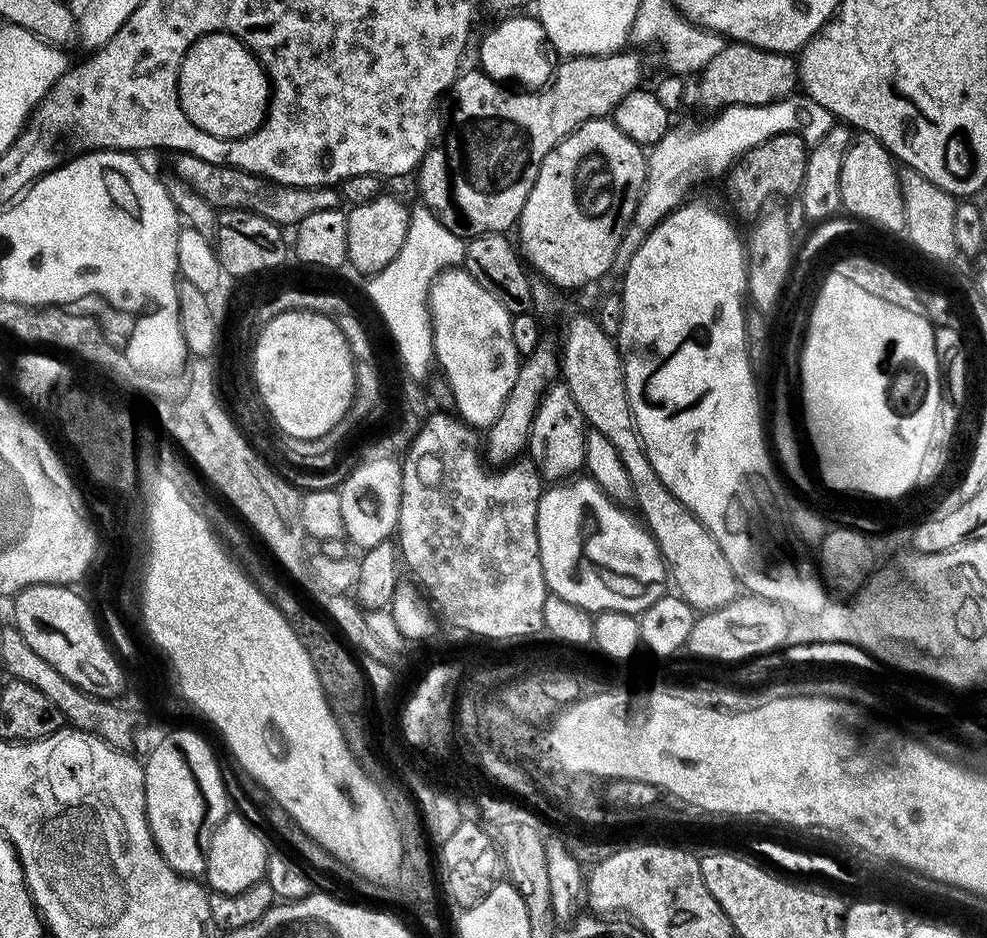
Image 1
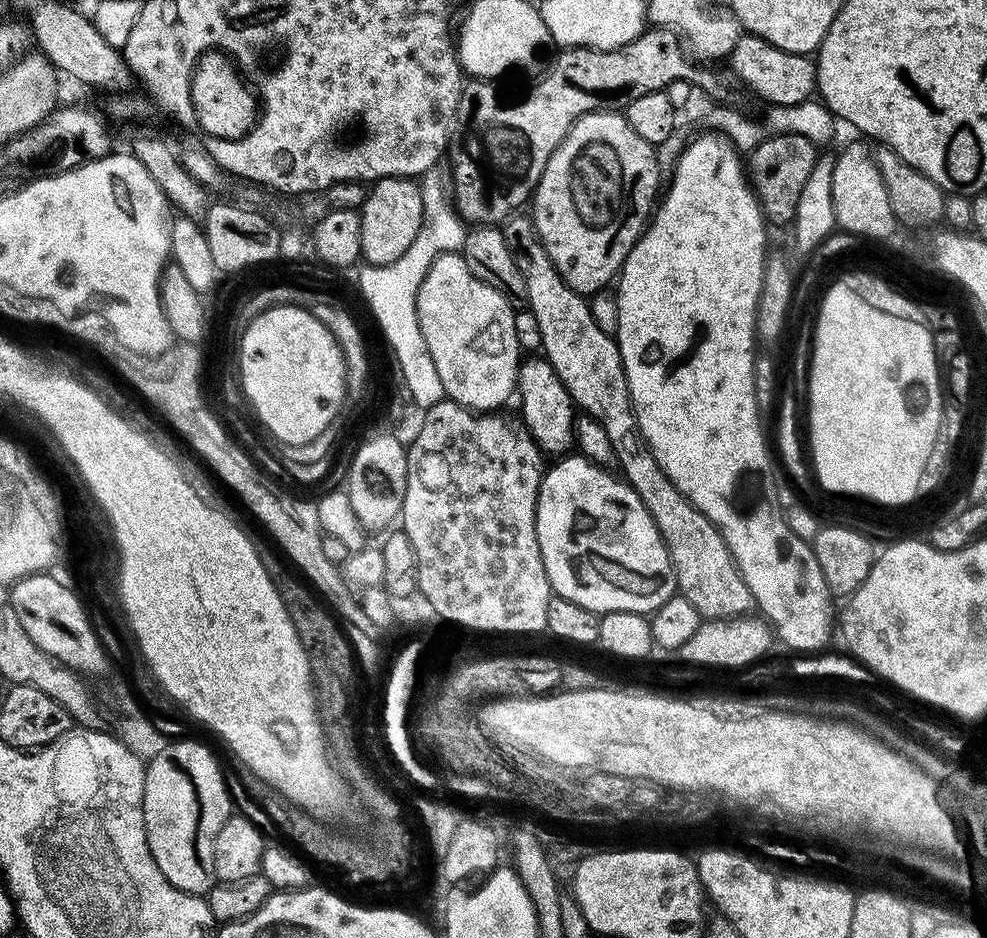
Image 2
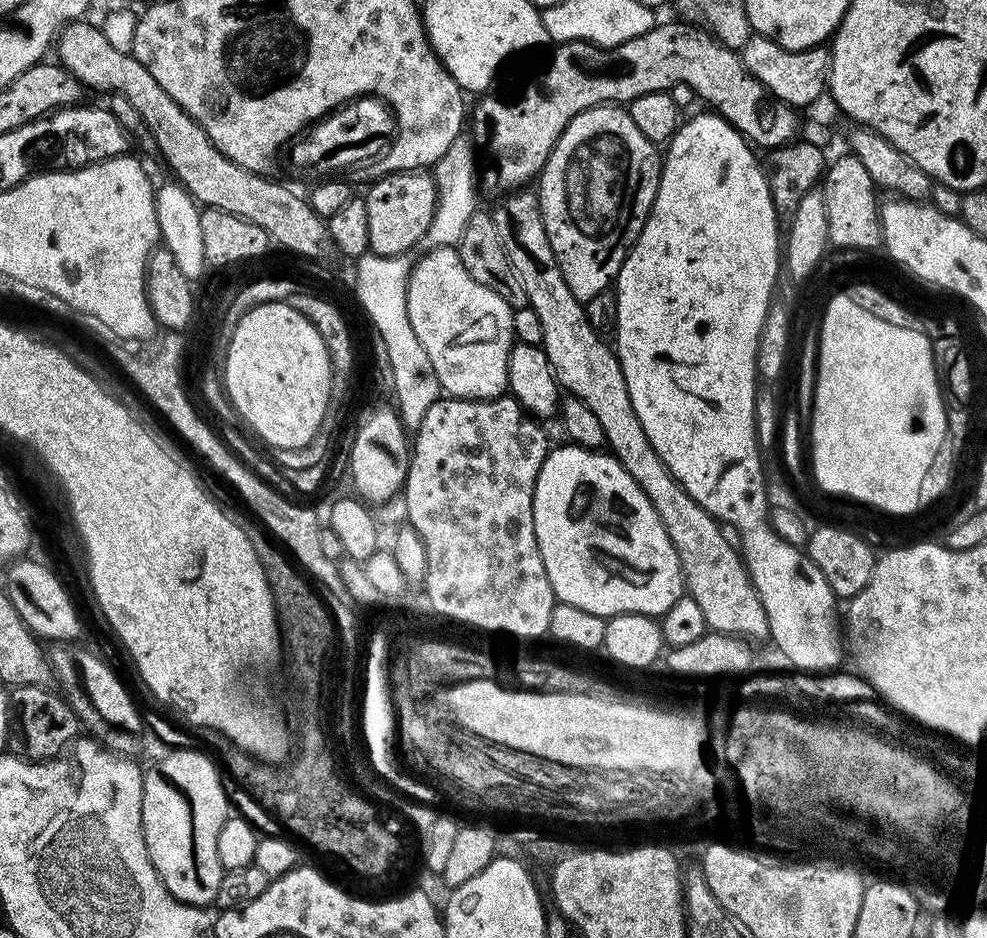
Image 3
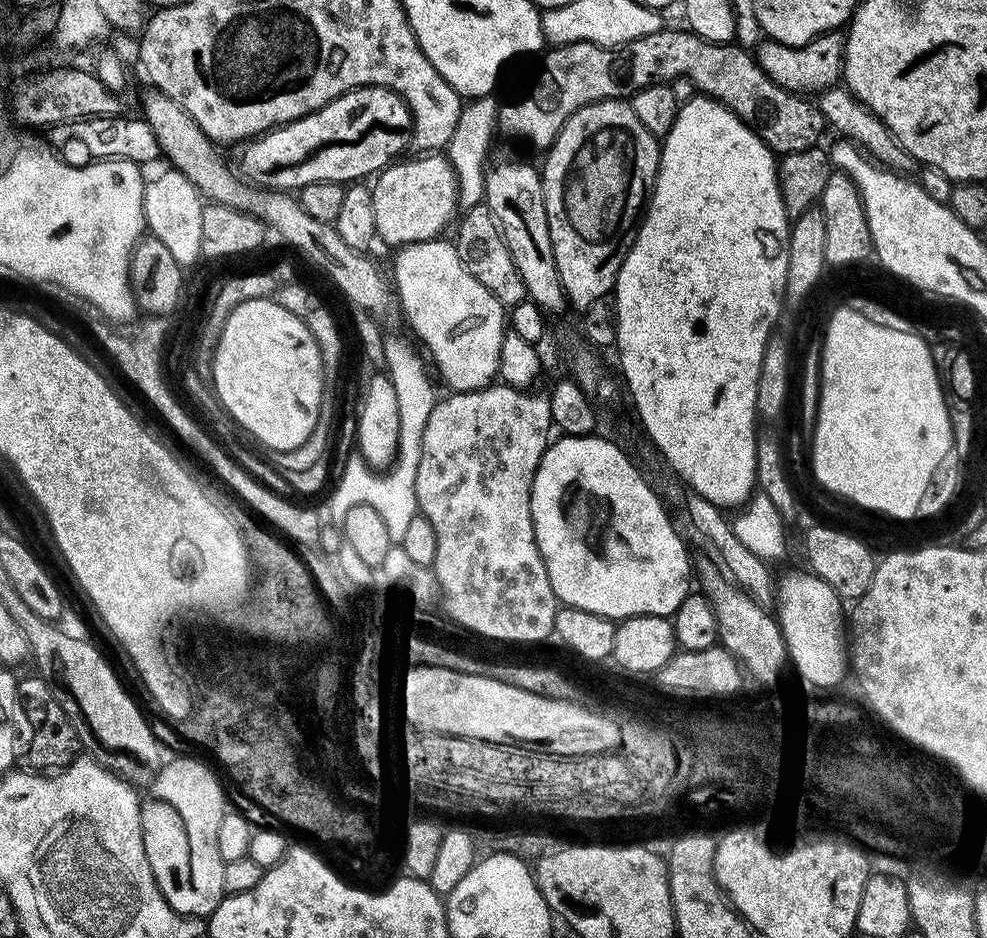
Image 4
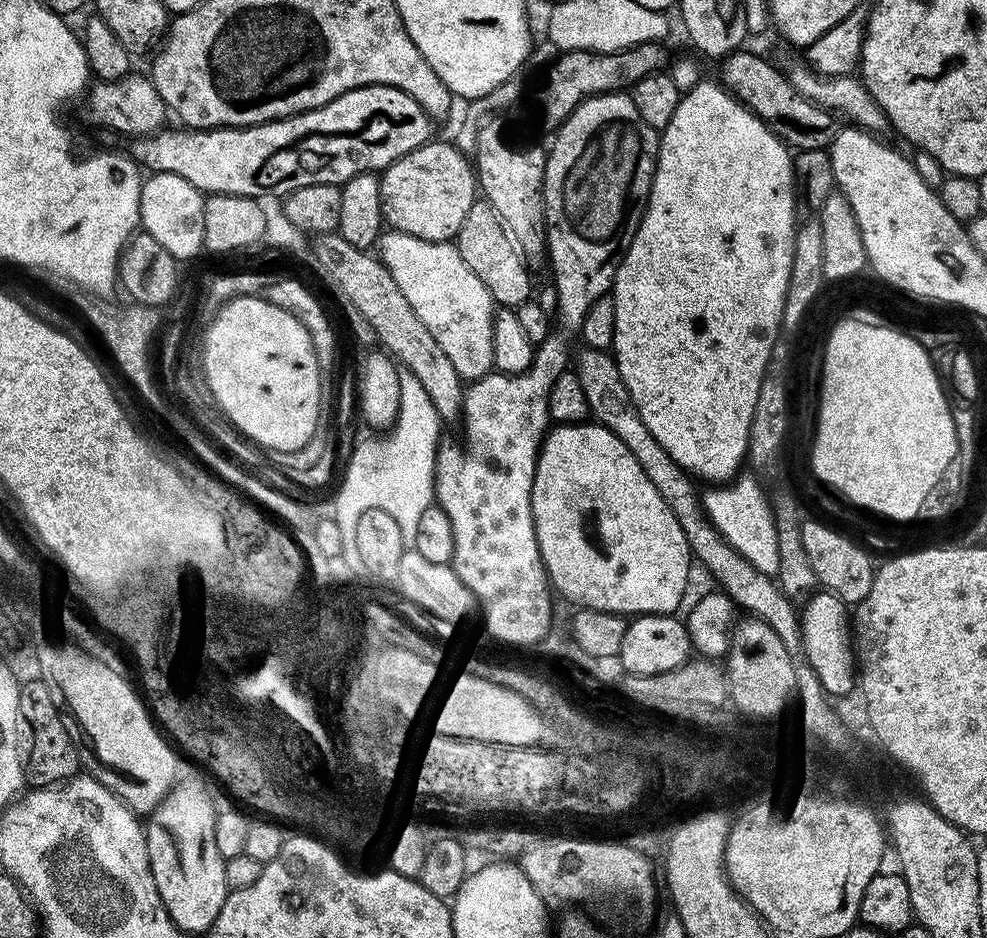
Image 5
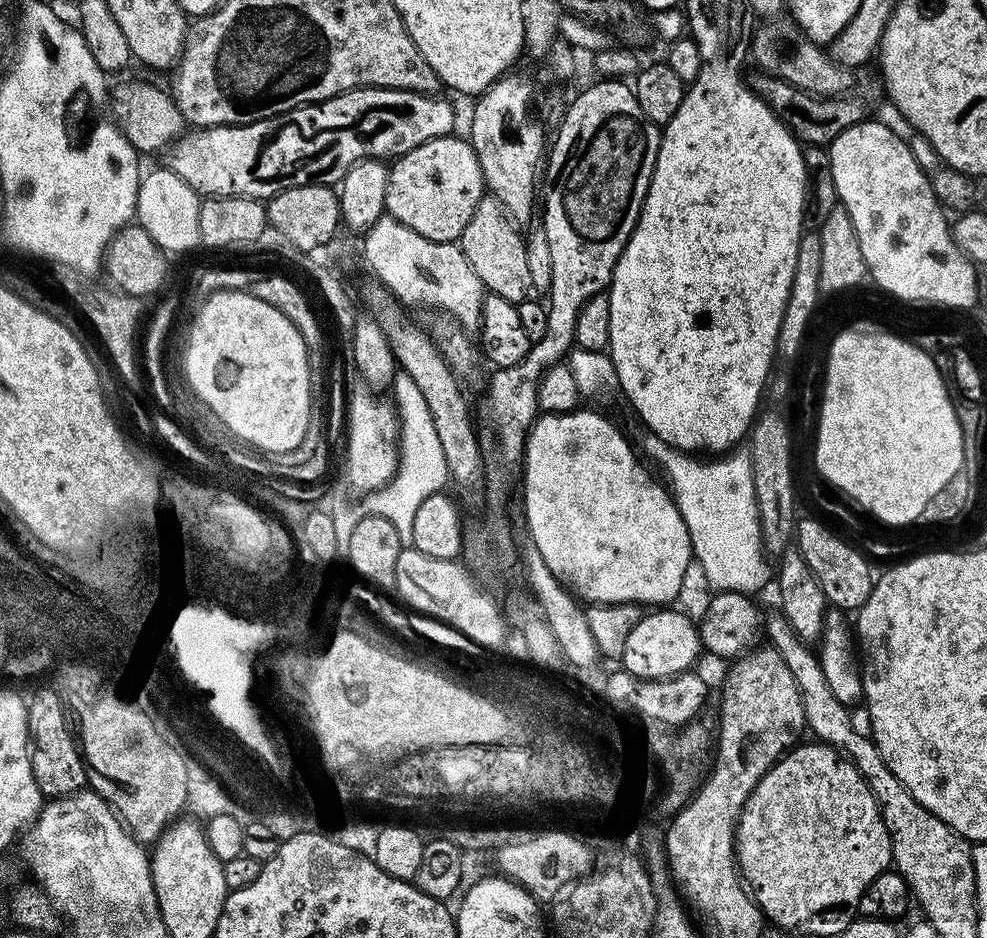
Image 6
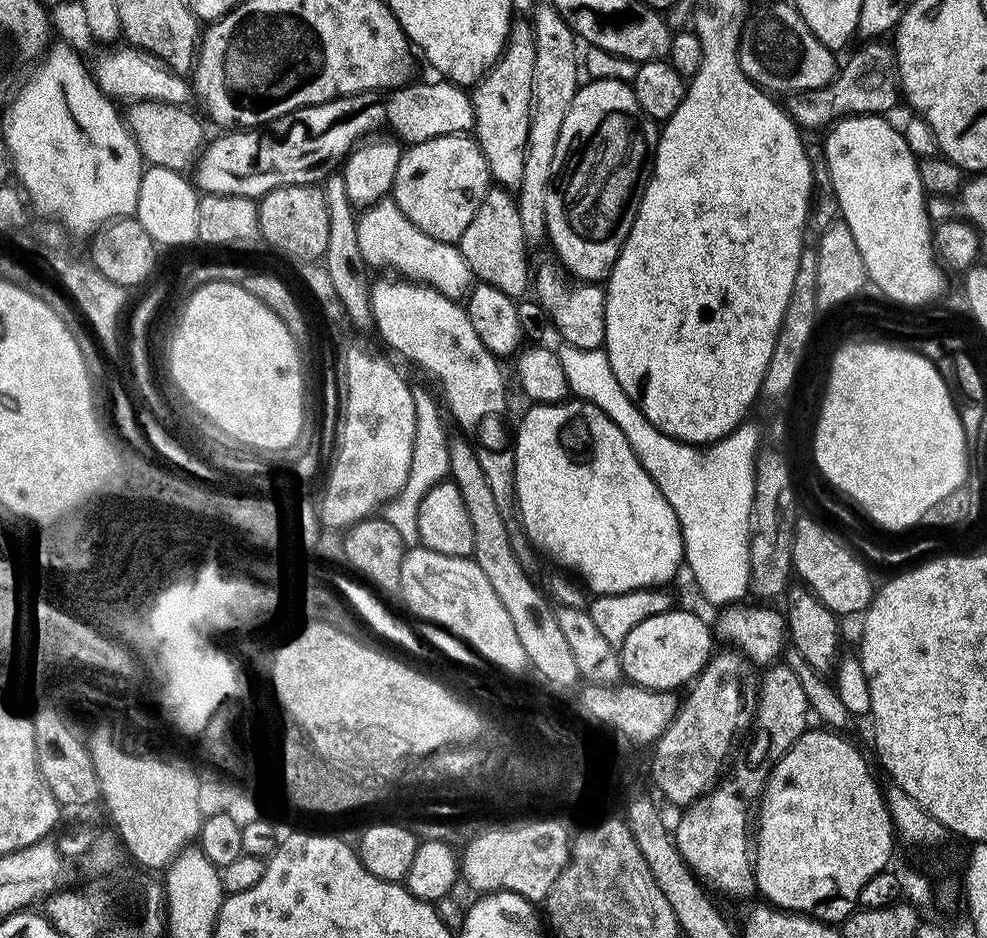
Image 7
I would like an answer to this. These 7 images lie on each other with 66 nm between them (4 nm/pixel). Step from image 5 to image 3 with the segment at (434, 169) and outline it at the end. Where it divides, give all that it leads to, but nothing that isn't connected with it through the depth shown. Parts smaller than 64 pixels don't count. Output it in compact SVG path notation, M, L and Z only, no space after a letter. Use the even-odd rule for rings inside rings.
M427 171L414 172L389 172L388 175L379 177L376 185L366 195L368 206L368 221L370 222L370 238L368 247L377 256L403 256L411 253L412 247L419 240L423 241L428 234L428 228L432 225L432 216L436 208L436 184L433 177Z

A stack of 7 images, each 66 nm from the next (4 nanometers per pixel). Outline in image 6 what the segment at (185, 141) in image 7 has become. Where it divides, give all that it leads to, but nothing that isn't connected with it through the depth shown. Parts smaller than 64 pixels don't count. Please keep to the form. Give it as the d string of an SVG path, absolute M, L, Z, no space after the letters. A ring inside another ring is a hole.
M124 80L116 89L111 89L106 105L112 113L110 119L123 132L124 137L136 147L137 153L163 153L186 132L184 115L178 110L175 100L167 91L144 80Z

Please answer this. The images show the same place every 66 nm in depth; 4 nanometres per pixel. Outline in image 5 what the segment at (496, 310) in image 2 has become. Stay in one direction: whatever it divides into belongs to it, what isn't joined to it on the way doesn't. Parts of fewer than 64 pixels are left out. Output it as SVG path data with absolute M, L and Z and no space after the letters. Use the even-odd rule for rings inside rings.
M388 230L380 237L379 248L379 259L383 260L390 270L394 282L398 282L398 290L402 290L402 294L406 294L406 302L410 302L414 314L418 314L418 318L422 318L426 330L430 330L430 334L434 334L434 342L438 342L438 346L442 346L446 358L450 358L454 370L458 370L460 379L465 382L480 380L493 371L492 317L494 301L490 290L486 290L486 286L482 286L480 279L474 275L474 270L470 270L470 266L466 266L466 262L462 262L462 254L458 254L455 243L443 240L430 242L422 238L414 238L405 232Z

